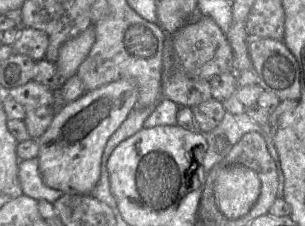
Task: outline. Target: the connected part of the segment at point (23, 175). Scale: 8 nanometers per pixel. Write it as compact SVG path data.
M38 157L19 162L18 172L22 194L33 199L54 203L64 195L63 192L44 184L39 173Z

